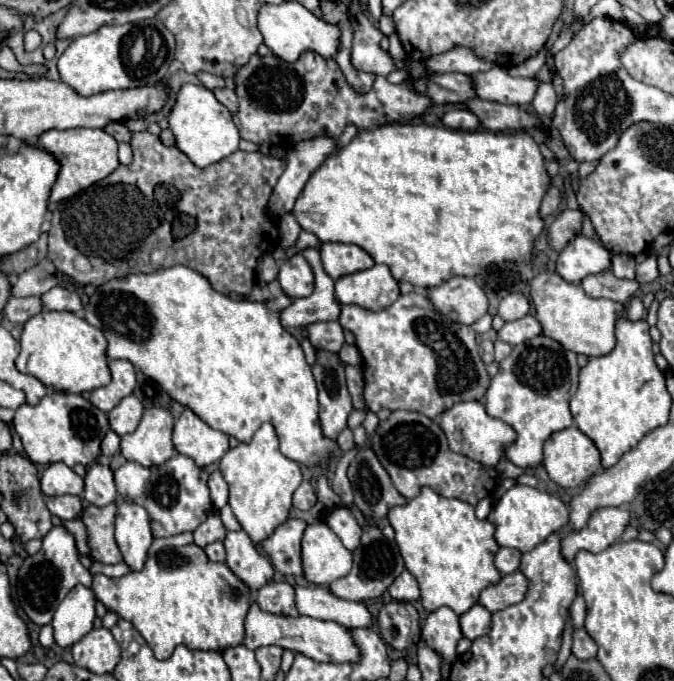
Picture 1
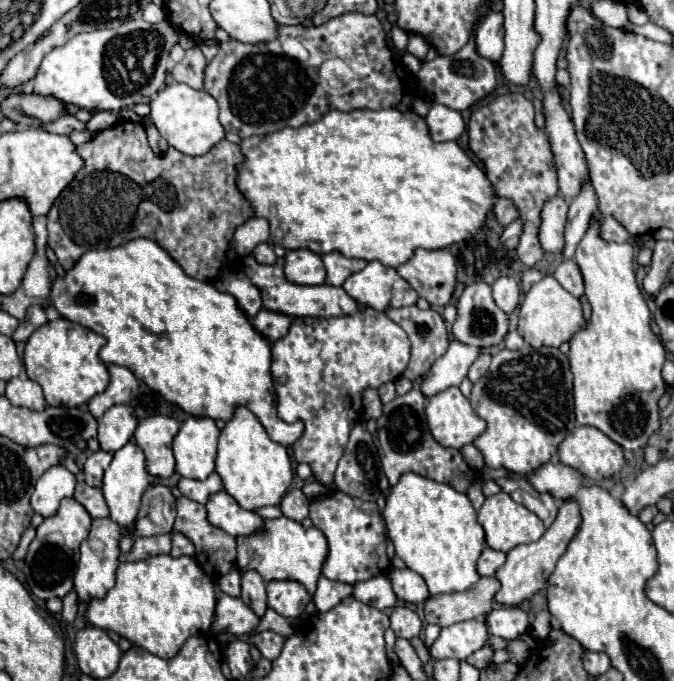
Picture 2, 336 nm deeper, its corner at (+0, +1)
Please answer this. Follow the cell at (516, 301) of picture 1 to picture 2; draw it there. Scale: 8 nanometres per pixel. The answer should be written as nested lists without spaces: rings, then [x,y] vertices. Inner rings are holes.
[[[499,276],[499,280],[495,280],[493,284],[493,300],[497,302],[497,306],[511,314],[517,304],[519,304],[519,284],[515,278],[511,276]]]

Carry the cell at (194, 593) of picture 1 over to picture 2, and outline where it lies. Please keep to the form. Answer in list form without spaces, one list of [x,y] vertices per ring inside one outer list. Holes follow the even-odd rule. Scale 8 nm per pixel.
[[[153,556],[139,562],[123,562],[117,582],[101,600],[91,600],[85,620],[103,630],[117,632],[131,644],[159,658],[173,658],[189,636],[205,634],[215,612],[215,584],[191,556]]]

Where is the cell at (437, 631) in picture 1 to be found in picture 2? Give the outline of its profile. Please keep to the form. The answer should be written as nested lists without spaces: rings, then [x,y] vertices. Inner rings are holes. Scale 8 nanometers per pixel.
[[[483,618],[465,620],[443,628],[439,638],[429,648],[429,652],[435,660],[445,660],[445,658],[465,660],[469,654],[483,648],[487,644],[487,638],[489,634]]]

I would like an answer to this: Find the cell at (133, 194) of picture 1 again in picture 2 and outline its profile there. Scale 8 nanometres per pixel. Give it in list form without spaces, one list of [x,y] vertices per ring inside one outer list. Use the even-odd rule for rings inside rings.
[[[121,120],[103,132],[95,132],[89,142],[77,146],[77,152],[85,164],[47,214],[49,248],[65,270],[89,250],[115,248],[135,238],[155,240],[195,280],[213,282],[229,266],[227,246],[233,232],[245,220],[253,218],[253,208],[235,186],[235,164],[243,160],[239,144],[221,140],[205,156],[187,156],[175,148],[169,148],[165,156],[157,156],[147,144],[145,128],[139,122]]]

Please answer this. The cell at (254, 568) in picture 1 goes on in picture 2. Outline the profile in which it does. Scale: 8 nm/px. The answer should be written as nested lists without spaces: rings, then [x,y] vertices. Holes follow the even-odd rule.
[[[245,572],[241,574],[241,598],[243,602],[259,616],[263,618],[267,610],[267,594],[265,594],[265,580],[257,572]]]

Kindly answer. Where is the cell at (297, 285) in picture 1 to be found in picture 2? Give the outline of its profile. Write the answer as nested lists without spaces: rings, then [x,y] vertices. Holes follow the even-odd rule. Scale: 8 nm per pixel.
[[[289,250],[285,256],[285,276],[295,284],[323,284],[325,268],[319,254],[311,250]]]

